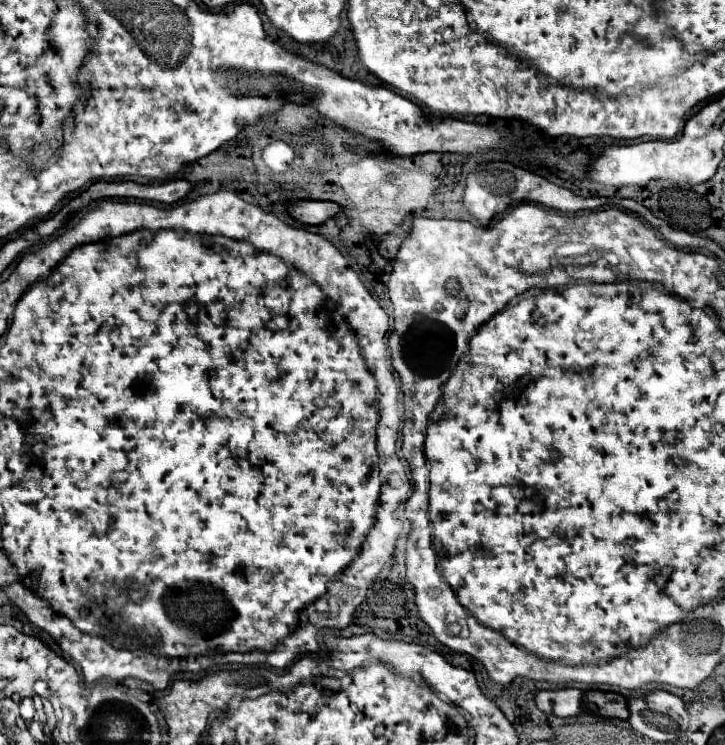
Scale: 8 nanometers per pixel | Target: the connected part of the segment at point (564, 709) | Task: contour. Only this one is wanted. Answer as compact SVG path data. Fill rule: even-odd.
M555 689L555 691L539 691L535 701L537 707L545 713L553 713L557 717L575 717L581 713L581 697L579 689Z

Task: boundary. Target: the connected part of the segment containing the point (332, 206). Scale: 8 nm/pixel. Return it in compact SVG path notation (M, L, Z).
M295 201L289 213L303 225L321 225L341 213L341 207L331 201Z

